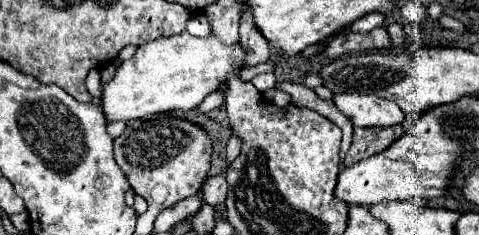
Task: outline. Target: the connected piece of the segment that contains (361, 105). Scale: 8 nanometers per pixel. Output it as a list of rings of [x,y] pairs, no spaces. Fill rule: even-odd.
[[[335,94],[333,102],[355,126],[393,126],[405,120],[405,114],[397,104],[373,94]]]

